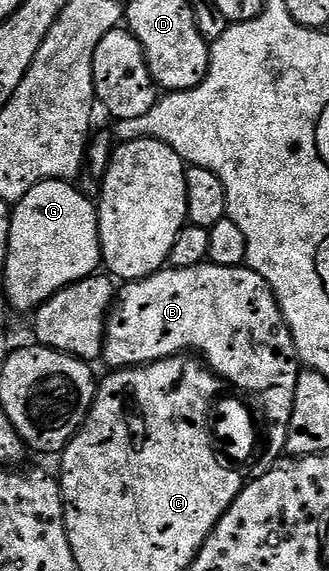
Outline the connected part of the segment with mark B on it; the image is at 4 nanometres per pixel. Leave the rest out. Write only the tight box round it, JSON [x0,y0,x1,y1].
[101,263,301,457]

